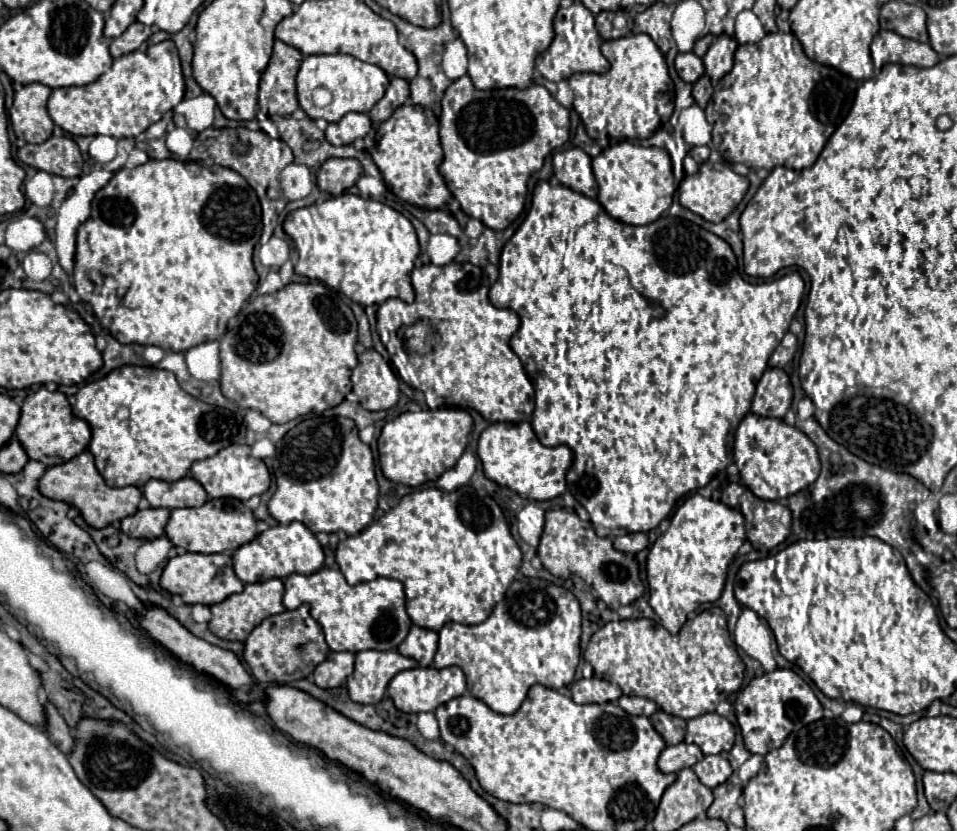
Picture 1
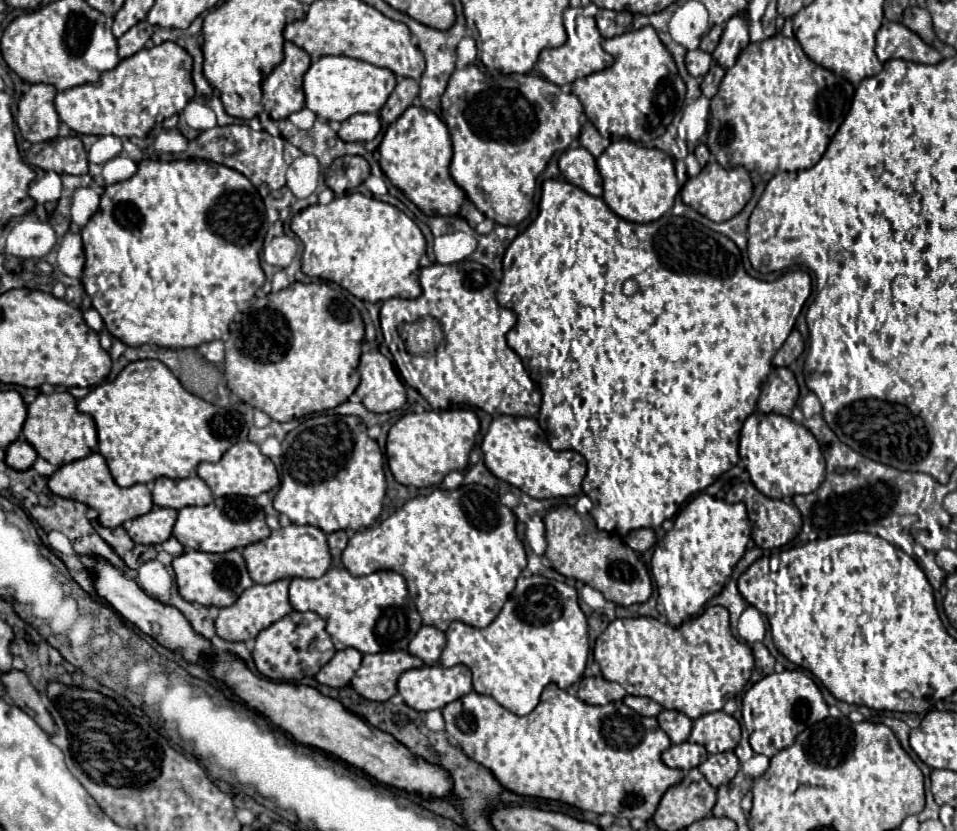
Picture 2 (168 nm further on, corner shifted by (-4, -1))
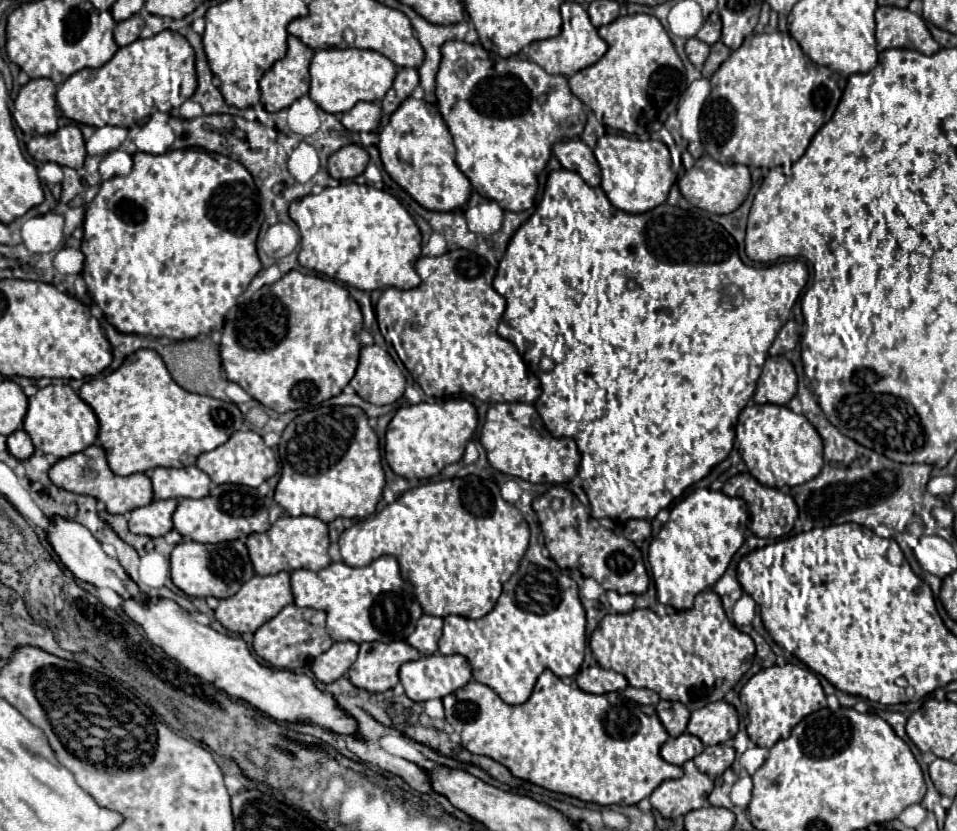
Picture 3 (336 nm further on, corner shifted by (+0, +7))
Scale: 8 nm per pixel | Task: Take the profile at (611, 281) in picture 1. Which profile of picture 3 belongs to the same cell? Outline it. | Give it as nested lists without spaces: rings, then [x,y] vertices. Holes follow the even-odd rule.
[[[559,169],[549,175],[537,211],[519,227],[519,233],[515,233],[511,239],[511,245],[507,247],[493,279],[495,291],[507,301],[507,309],[501,317],[497,333],[517,347],[527,367],[539,377],[543,393],[535,401],[535,407],[545,427],[553,437],[575,439],[581,451],[579,477],[583,481],[583,489],[591,503],[591,515],[595,519],[609,517],[617,521],[651,521],[661,509],[669,507],[677,497],[681,497],[689,485],[701,481],[717,463],[729,455],[735,441],[735,421],[755,393],[755,383],[761,375],[767,351],[779,329],[787,323],[791,307],[807,283],[807,275],[809,271],[803,261],[785,261],[761,269],[745,265],[737,255],[735,239],[719,223],[707,217],[693,219],[685,209],[673,207],[669,203],[663,203],[645,215],[631,215],[615,209],[601,187],[589,187],[575,171]],[[541,357],[553,359],[555,367],[549,373],[539,369]]]

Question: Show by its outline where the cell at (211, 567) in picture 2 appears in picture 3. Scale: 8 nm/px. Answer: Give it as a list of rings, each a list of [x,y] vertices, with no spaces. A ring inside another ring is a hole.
[[[183,541],[171,553],[171,579],[189,597],[231,597],[255,575],[247,547],[243,541],[227,541],[205,545],[197,541]]]

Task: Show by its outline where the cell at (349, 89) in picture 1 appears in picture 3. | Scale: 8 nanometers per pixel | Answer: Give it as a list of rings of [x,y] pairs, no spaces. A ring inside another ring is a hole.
[[[321,49],[311,61],[309,97],[327,113],[345,113],[359,101],[381,101],[391,89],[397,67],[381,53],[369,49]]]

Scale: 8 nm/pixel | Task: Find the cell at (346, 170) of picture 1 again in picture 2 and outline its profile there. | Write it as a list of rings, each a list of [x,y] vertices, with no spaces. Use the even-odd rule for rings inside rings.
[[[343,155],[331,163],[325,183],[333,193],[343,195],[345,191],[361,185],[367,177],[369,177],[369,163],[363,157]]]

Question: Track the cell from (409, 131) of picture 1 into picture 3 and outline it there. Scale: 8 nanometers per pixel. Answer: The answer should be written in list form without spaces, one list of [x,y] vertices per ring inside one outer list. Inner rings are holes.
[[[413,97],[403,101],[381,131],[379,151],[383,167],[391,179],[425,209],[449,213],[469,201],[471,181],[455,163],[453,137],[435,105]]]

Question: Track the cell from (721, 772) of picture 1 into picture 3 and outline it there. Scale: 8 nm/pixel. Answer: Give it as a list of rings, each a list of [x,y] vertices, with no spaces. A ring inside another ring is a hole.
[[[729,745],[705,747],[705,751],[701,755],[697,755],[693,761],[699,771],[707,773],[709,777],[719,777],[735,761],[735,749]]]

